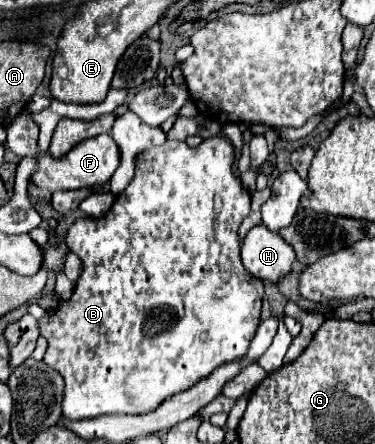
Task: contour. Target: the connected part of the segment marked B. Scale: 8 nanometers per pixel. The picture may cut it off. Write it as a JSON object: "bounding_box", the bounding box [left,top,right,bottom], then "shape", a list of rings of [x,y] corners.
{"bounding_box":[40,137,264,419],"shape":[[[210,137],[204,139],[198,147],[188,147],[184,141],[172,141],[168,139],[164,145],[156,149],[146,149],[136,157],[136,173],[132,181],[128,183],[128,189],[124,193],[118,193],[112,209],[100,217],[78,217],[68,233],[66,243],[70,251],[74,251],[82,261],[82,273],[76,281],[76,289],[72,295],[72,301],[68,305],[60,305],[54,311],[46,311],[46,315],[40,319],[42,335],[48,339],[48,351],[44,355],[44,363],[62,373],[66,381],[64,401],[62,401],[62,413],[66,419],[92,419],[106,413],[124,413],[124,415],[142,415],[148,411],[154,411],[162,401],[168,397],[182,393],[184,389],[194,387],[200,379],[208,377],[214,369],[232,363],[248,353],[248,345],[260,325],[260,307],[262,307],[262,295],[264,285],[260,279],[250,275],[242,261],[240,261],[240,237],[238,227],[242,219],[248,215],[250,209],[250,195],[242,187],[240,179],[232,173],[234,163],[234,149],[224,137]]]}

